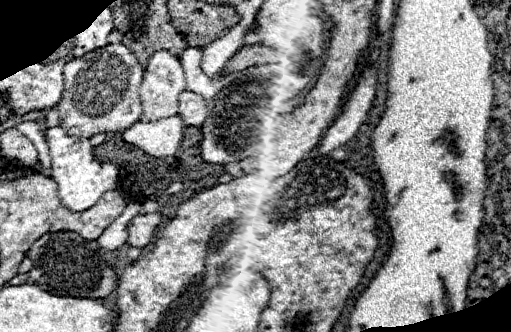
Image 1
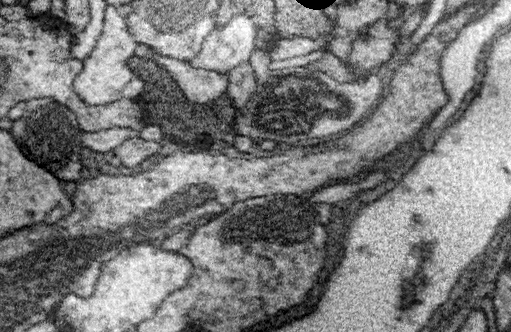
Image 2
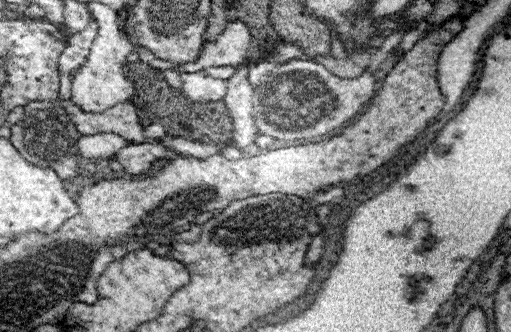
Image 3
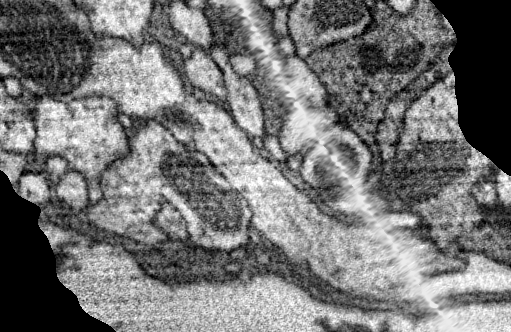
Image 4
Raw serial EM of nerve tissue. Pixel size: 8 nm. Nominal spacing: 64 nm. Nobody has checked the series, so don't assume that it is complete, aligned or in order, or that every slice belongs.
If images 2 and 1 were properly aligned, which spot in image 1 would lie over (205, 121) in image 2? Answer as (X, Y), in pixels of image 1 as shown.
(186, 166)

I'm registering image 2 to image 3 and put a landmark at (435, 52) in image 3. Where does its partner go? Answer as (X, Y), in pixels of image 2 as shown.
(437, 56)

